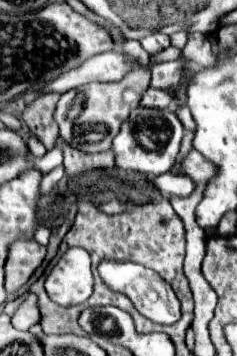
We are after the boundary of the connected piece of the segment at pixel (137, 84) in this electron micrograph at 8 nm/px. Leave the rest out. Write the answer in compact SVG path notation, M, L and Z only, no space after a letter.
M170 46L151 58L147 70L132 70L118 82L90 82L86 86L80 86L80 88L74 88L62 94L56 104L56 112L54 112L54 120L60 128L58 140L70 144L72 148L84 154L96 154L96 152L110 150L112 138L118 134L124 118L128 118L130 110L140 104L142 92L150 86L151 67L155 63L176 60L181 55L180 49Z

